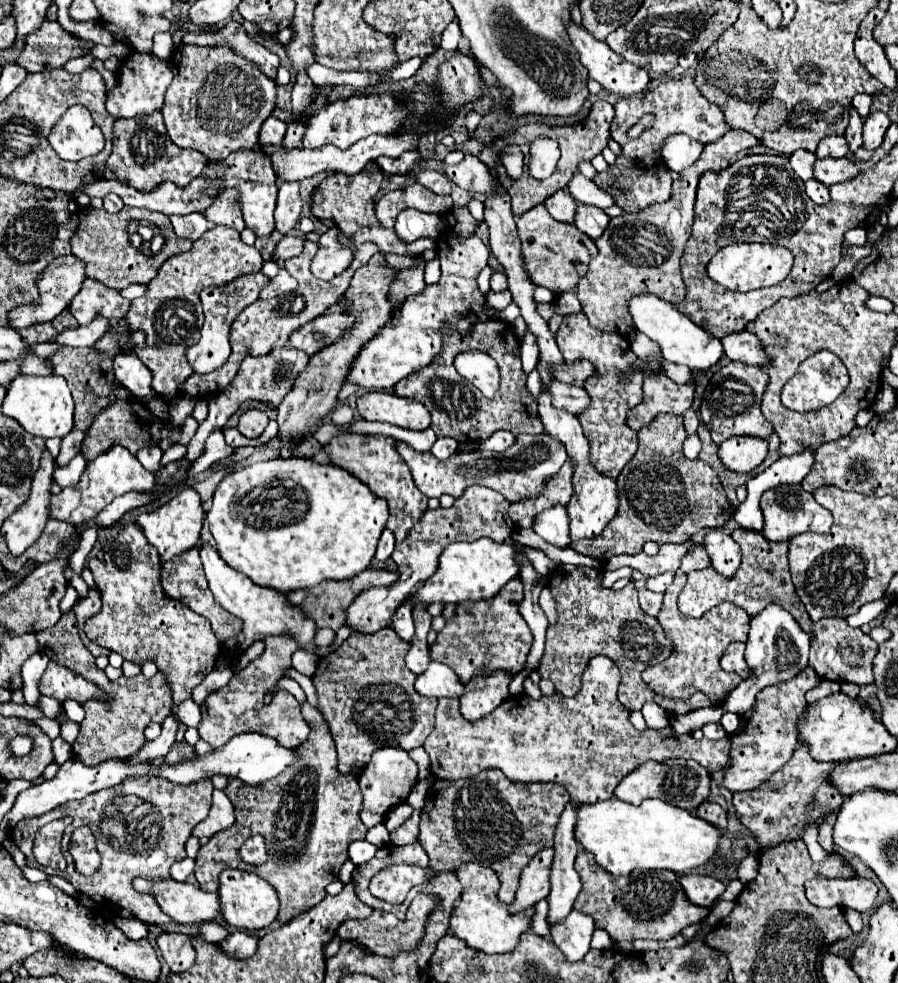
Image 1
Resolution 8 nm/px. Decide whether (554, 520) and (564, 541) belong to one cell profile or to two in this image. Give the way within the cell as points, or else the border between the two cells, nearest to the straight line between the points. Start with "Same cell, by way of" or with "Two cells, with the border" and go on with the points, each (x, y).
Same cell, by way of (561, 530)

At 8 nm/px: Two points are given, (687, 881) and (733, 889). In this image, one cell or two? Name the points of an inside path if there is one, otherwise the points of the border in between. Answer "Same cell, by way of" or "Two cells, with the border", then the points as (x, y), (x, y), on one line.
Two cells, with the border (717, 901), (717, 899), (724, 893), (726, 885)

